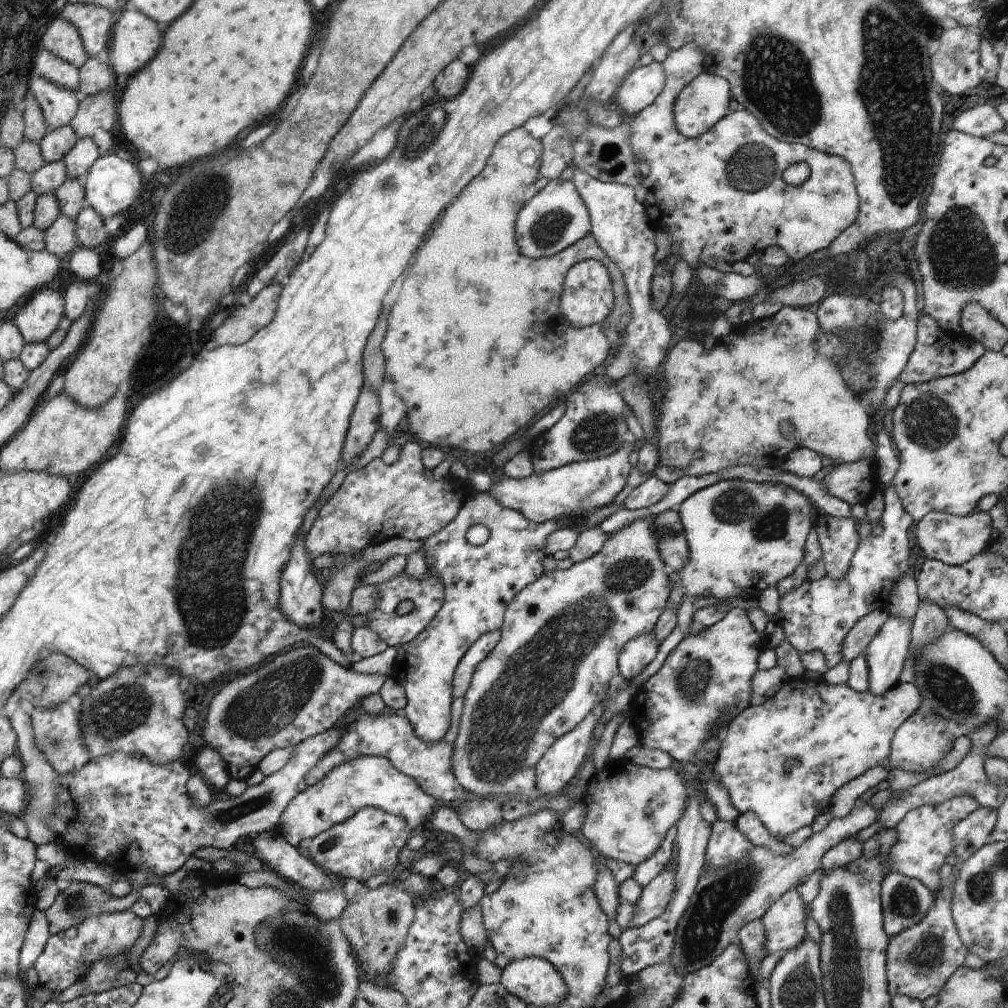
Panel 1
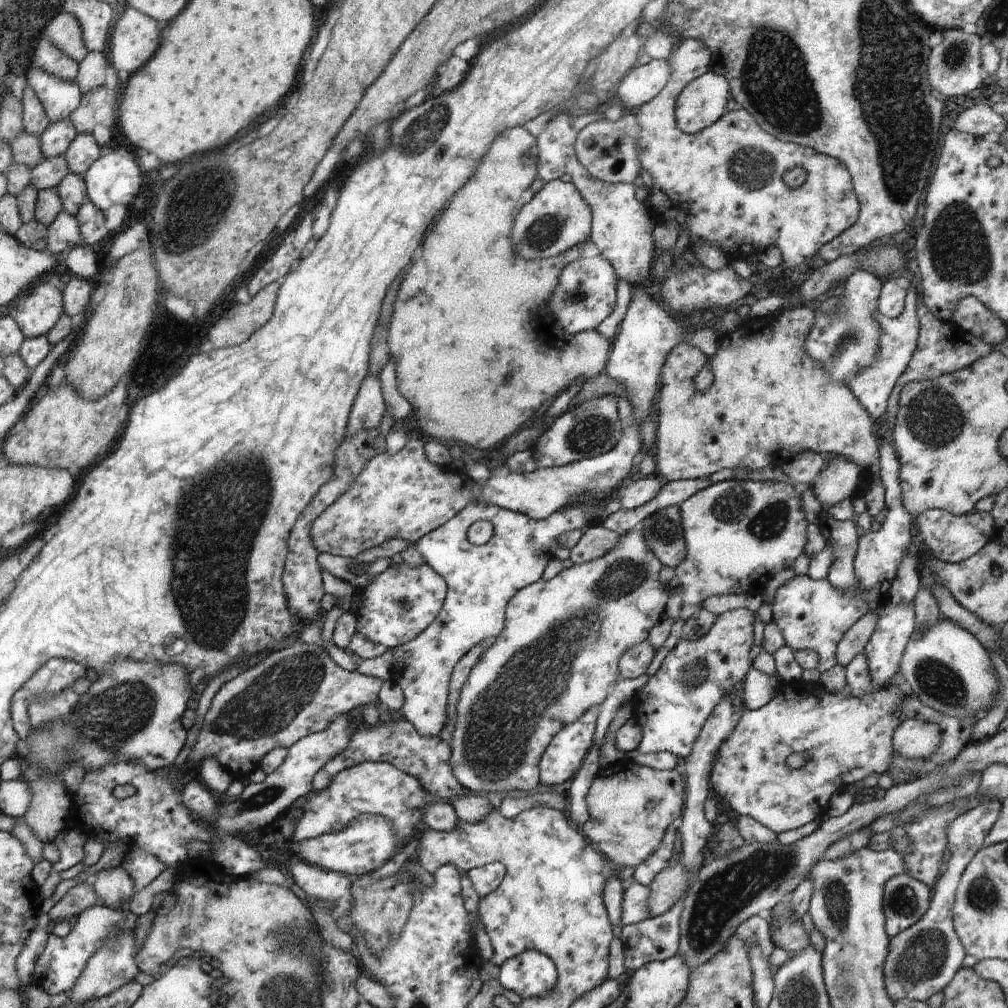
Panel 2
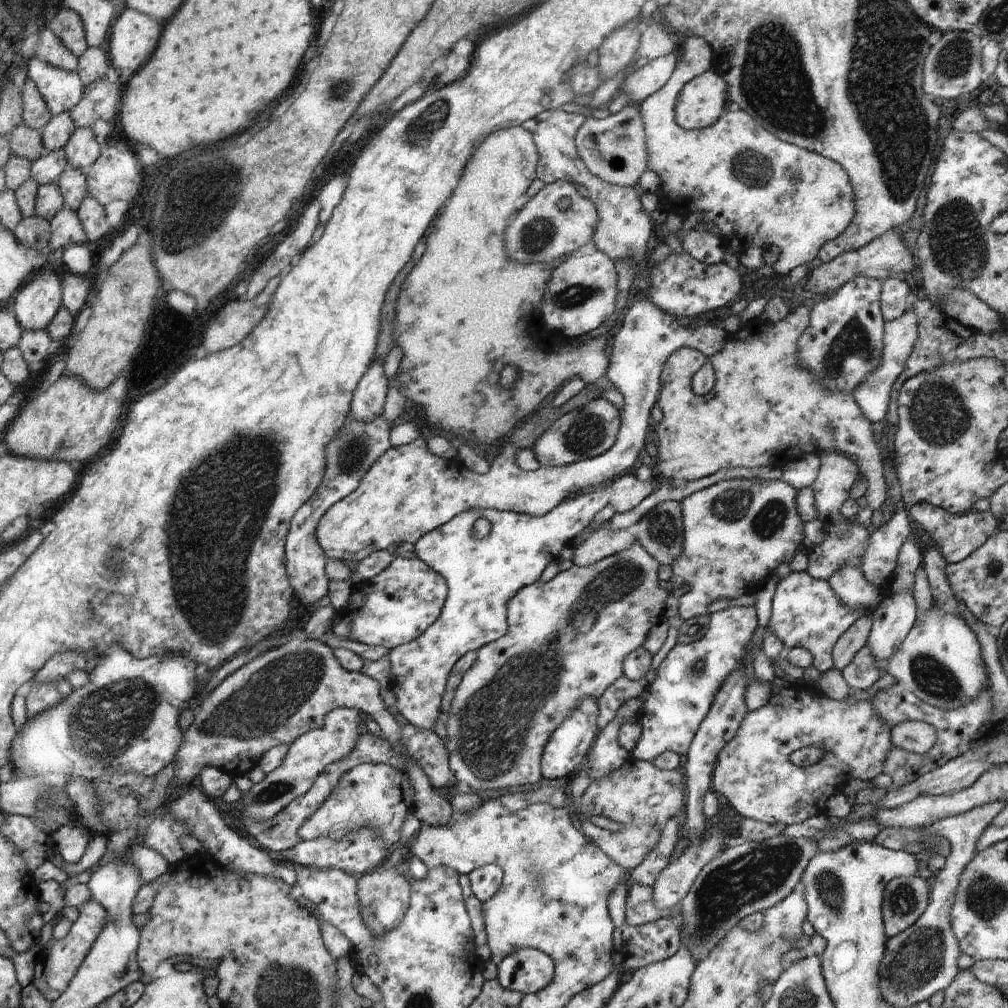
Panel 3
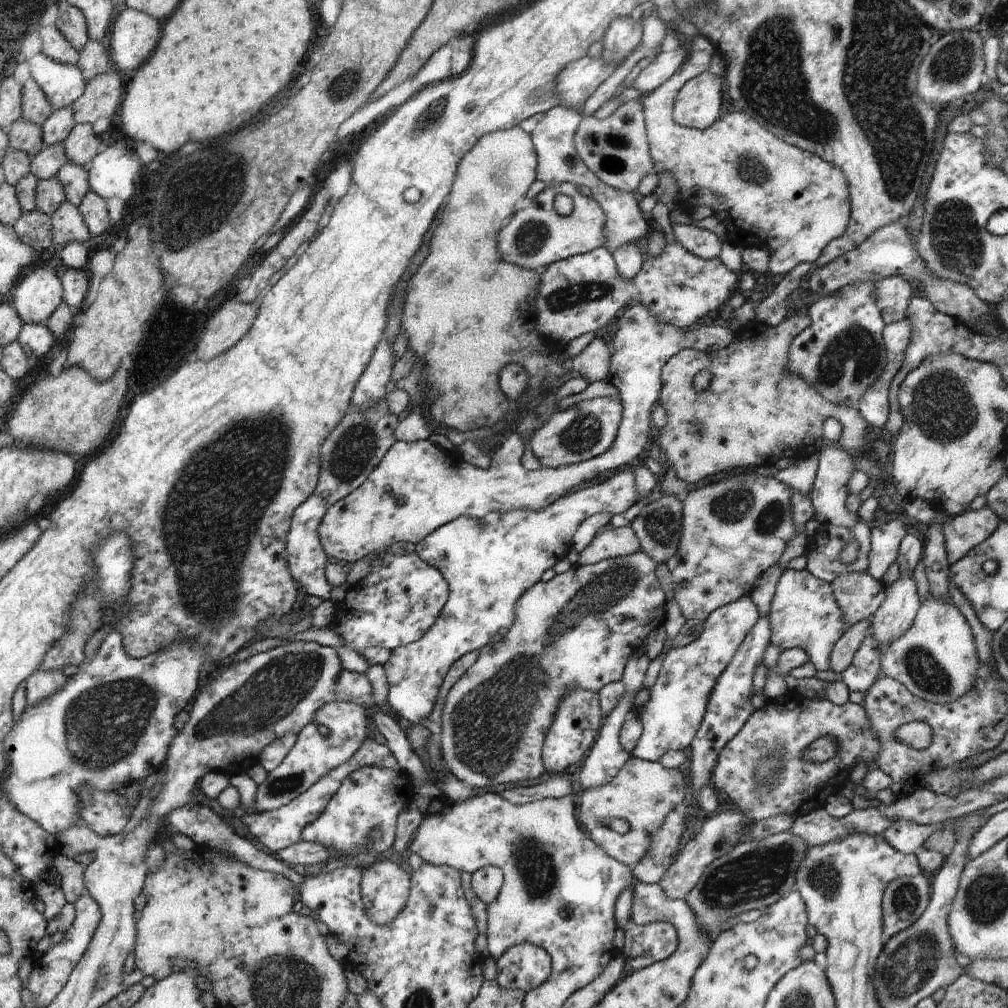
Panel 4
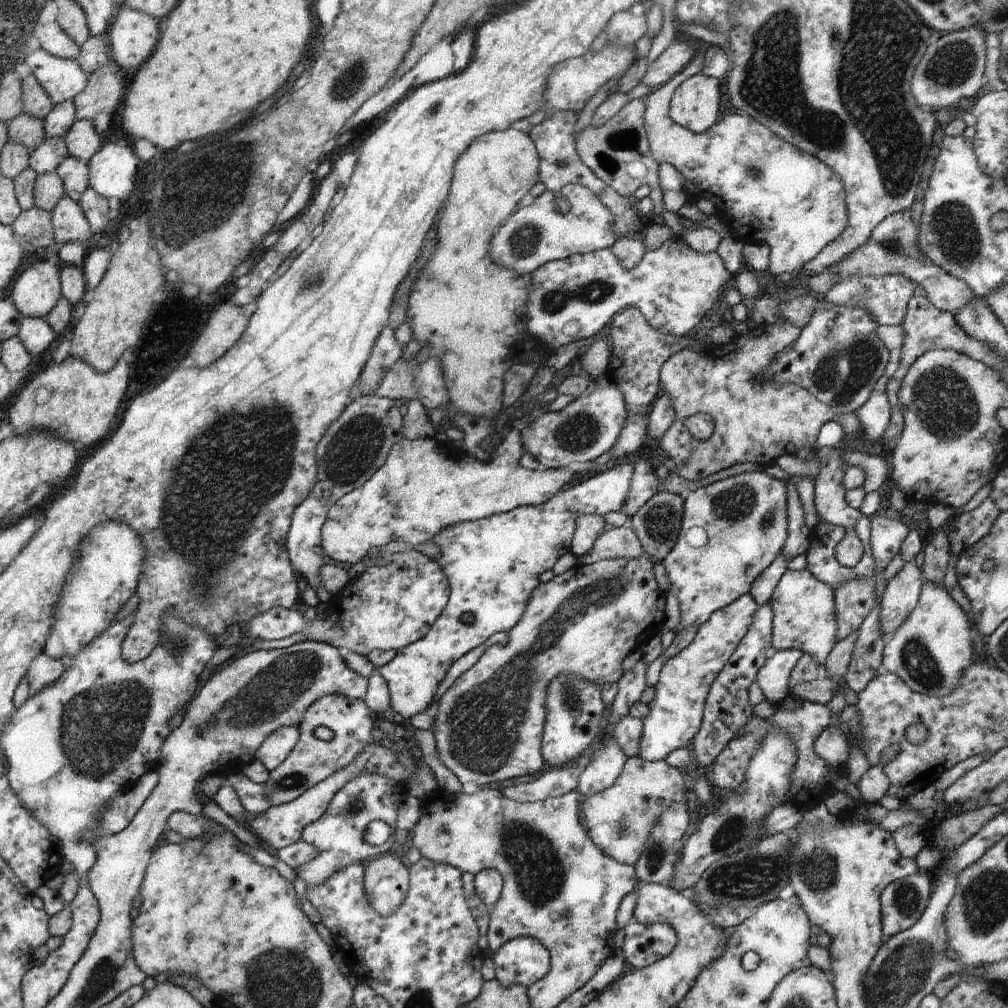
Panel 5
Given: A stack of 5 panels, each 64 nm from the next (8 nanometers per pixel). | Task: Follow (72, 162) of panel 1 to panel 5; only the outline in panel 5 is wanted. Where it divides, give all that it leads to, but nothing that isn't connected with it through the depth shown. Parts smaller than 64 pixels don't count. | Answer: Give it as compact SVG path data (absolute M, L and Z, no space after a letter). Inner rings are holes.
M86 119L75 121L63 138L68 155L87 164L104 143L96 132L93 121Z

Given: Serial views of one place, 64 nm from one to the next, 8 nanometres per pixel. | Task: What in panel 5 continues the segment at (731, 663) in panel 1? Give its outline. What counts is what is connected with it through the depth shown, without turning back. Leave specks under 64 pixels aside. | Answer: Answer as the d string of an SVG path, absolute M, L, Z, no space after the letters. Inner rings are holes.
M746 592L729 606L712 614L708 621L698 628L692 643L664 662L658 683L654 686L656 696L647 705L650 713L642 721L643 736L640 740L639 758L646 761L665 761L670 752L687 748L696 737L701 728L704 702L712 682L728 663L748 628L751 628L758 608L756 600L752 598L750 592Z

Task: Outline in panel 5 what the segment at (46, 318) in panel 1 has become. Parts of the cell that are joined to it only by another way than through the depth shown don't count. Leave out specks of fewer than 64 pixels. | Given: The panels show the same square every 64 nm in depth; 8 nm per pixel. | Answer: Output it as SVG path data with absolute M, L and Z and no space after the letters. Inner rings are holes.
M44 259L16 276L10 300L18 312L30 318L45 318L52 311L61 296L59 267Z

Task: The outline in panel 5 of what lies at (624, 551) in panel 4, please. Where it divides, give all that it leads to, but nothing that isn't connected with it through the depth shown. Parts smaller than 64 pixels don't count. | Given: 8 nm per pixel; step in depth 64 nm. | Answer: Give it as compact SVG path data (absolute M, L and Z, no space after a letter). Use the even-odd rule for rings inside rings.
M615 527L600 534L592 550L586 554L586 557L578 558L578 563L591 565L598 560L632 560L644 556L646 556L645 551L631 528Z

